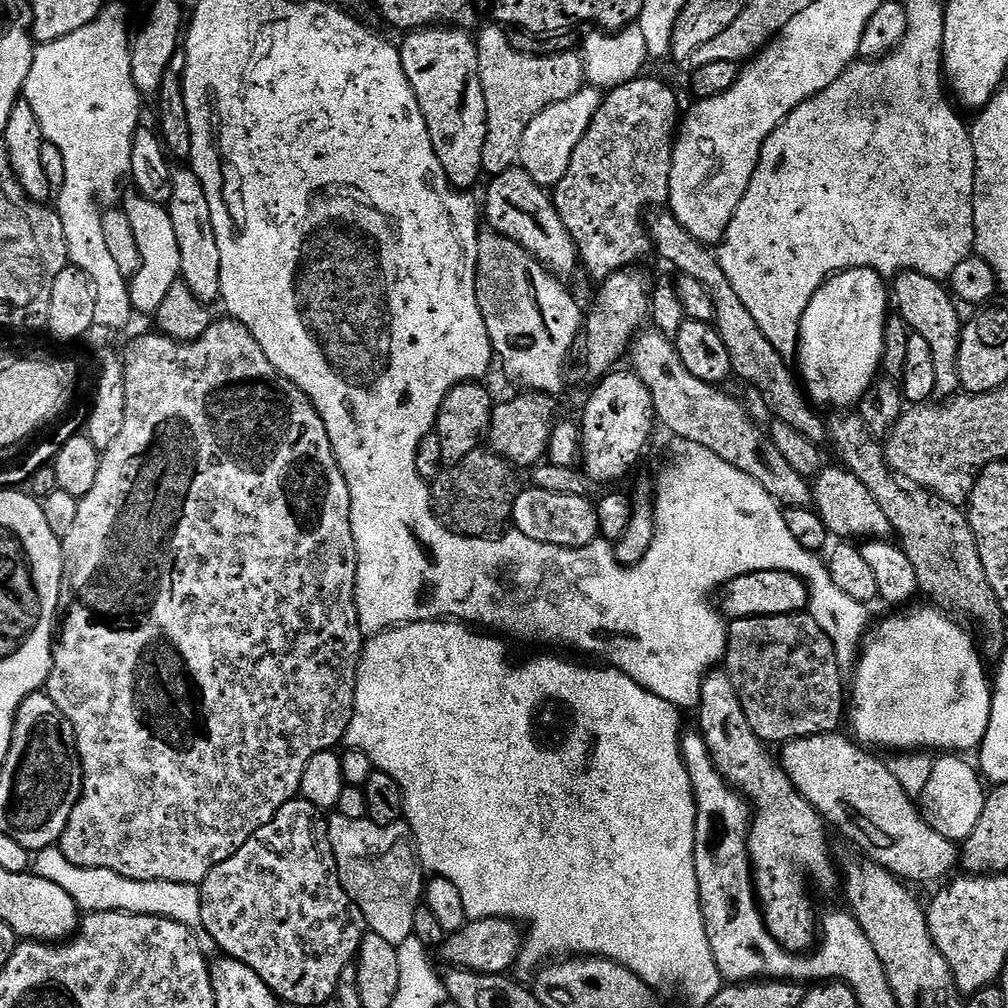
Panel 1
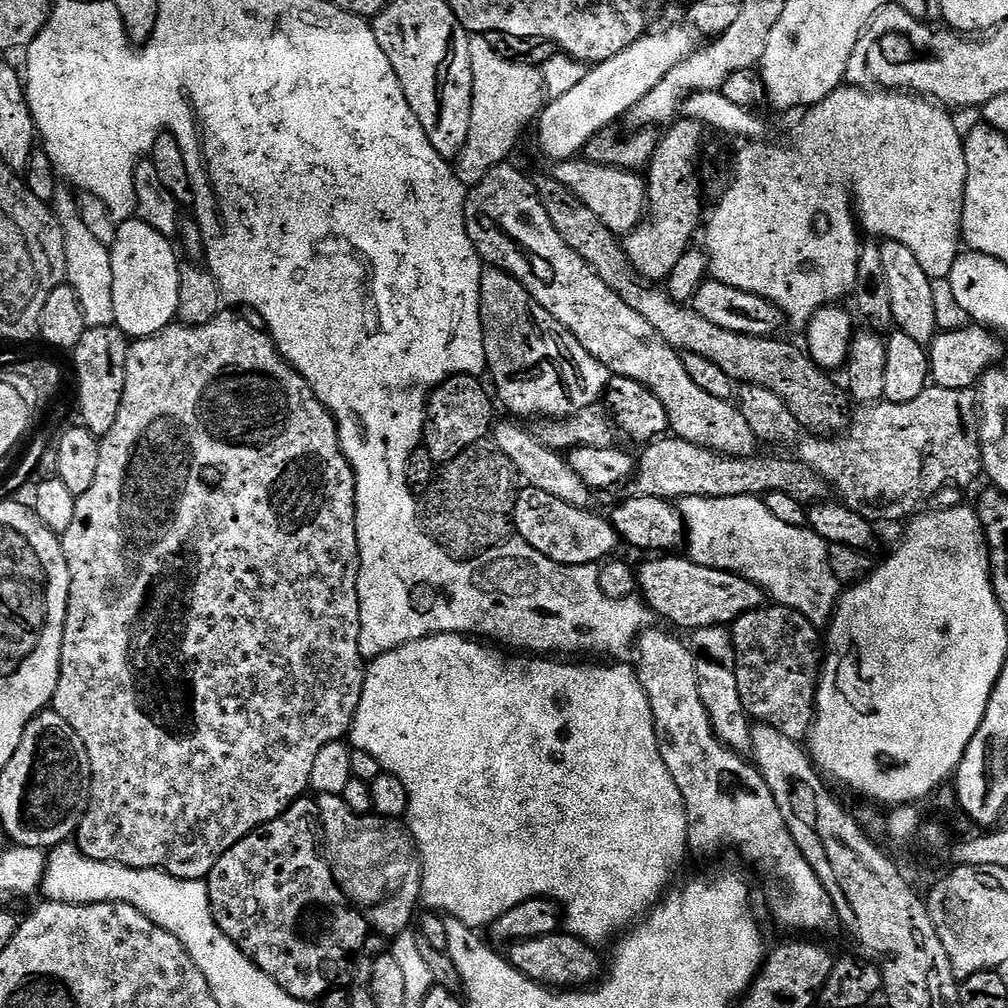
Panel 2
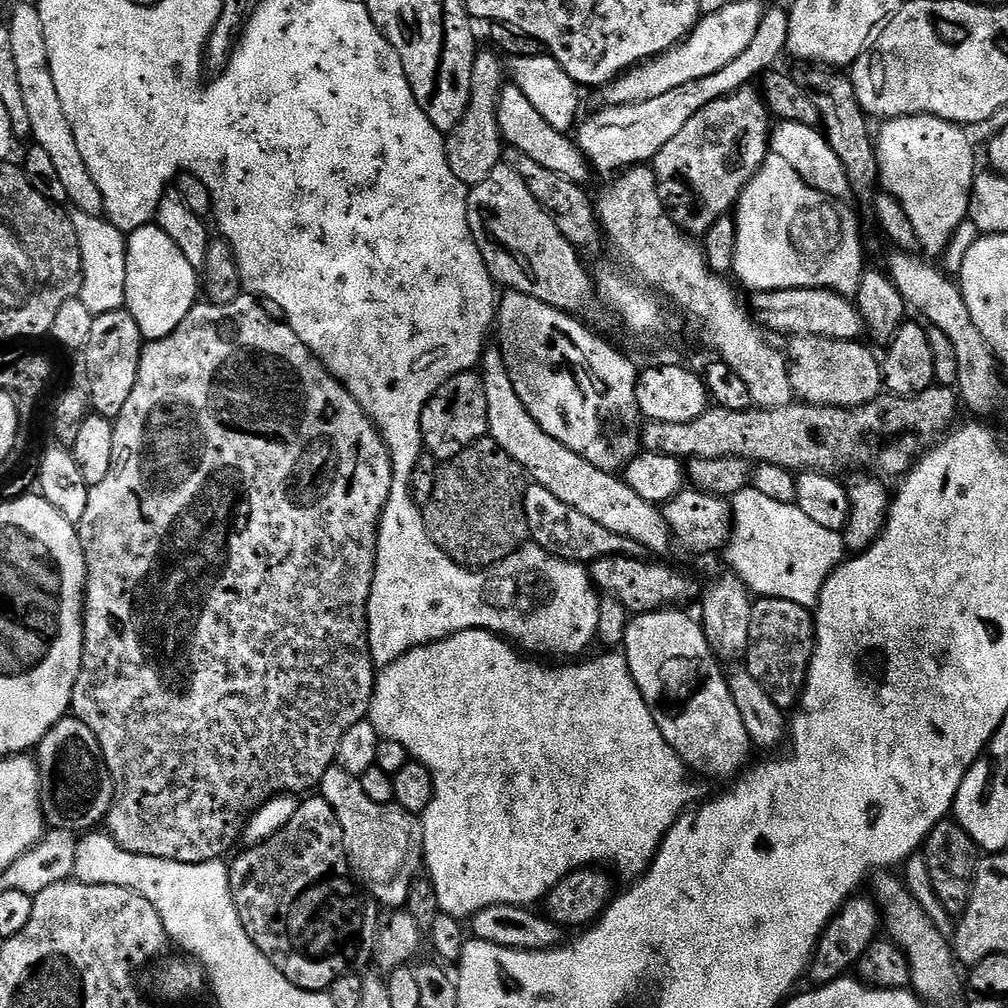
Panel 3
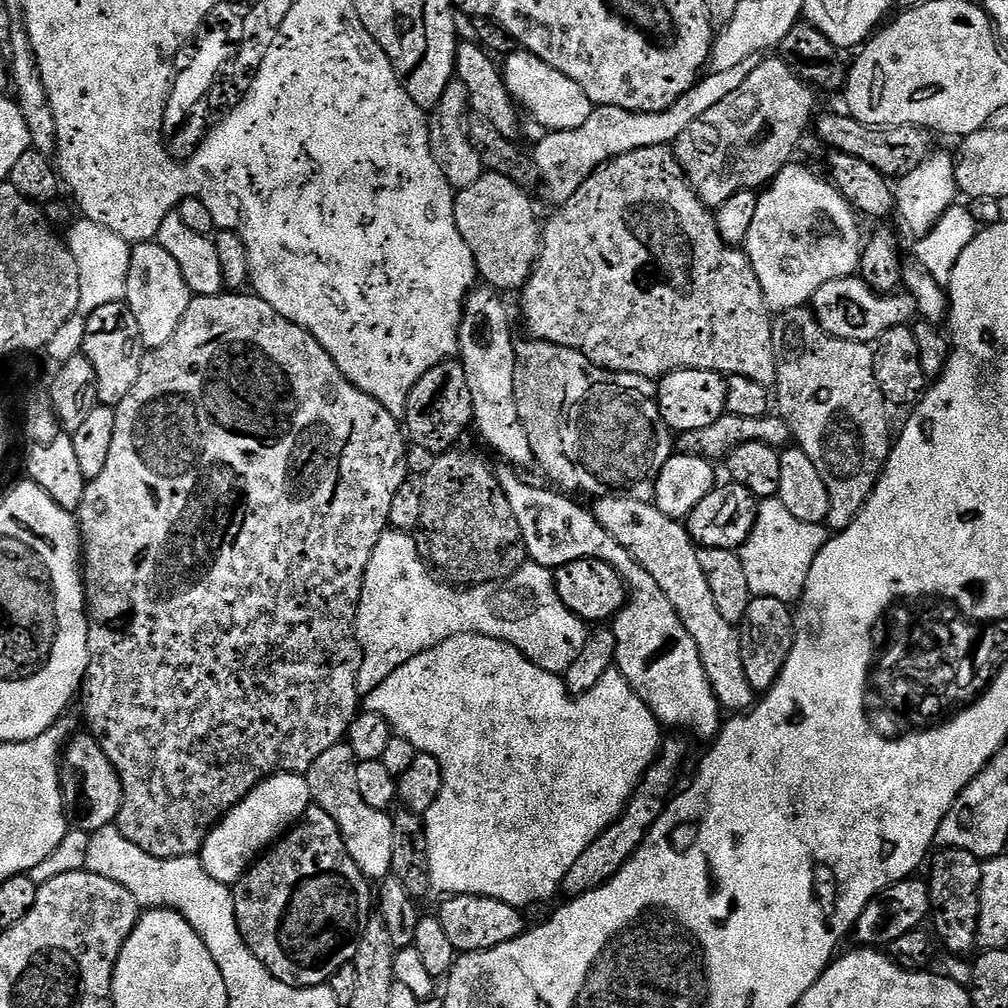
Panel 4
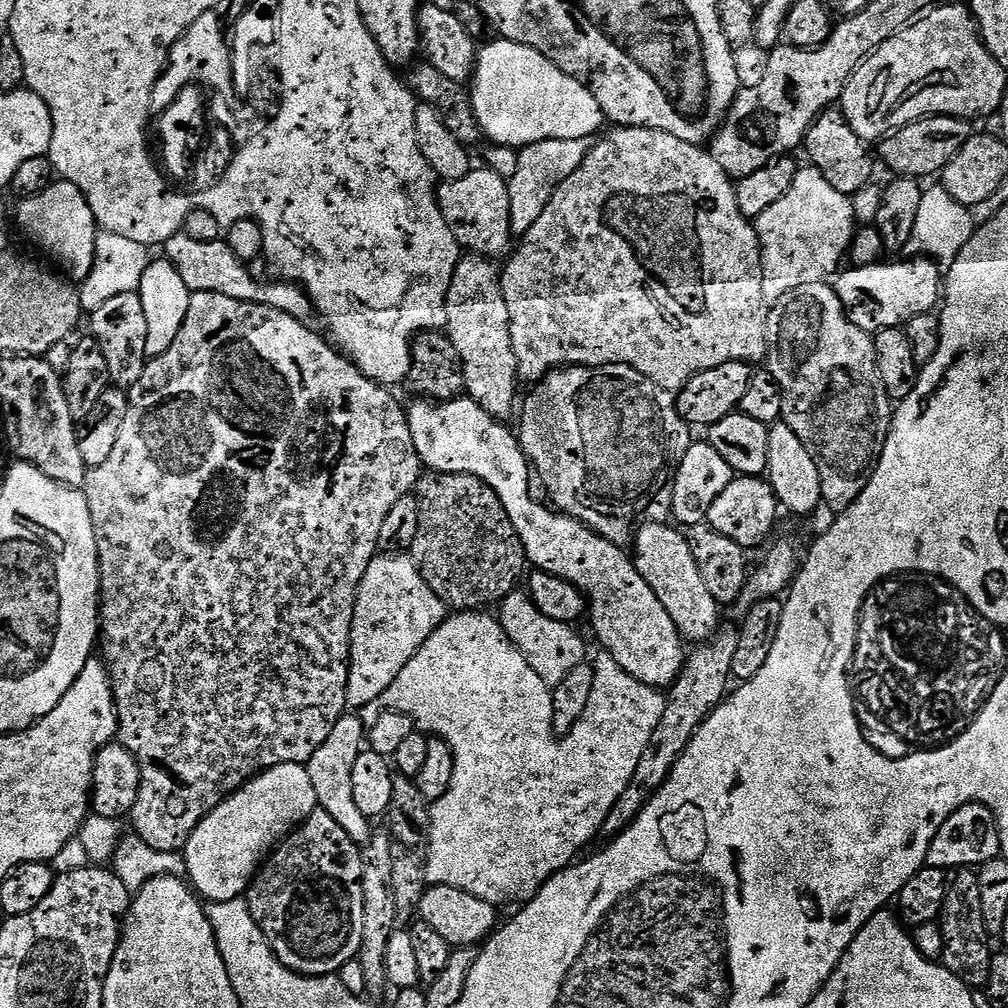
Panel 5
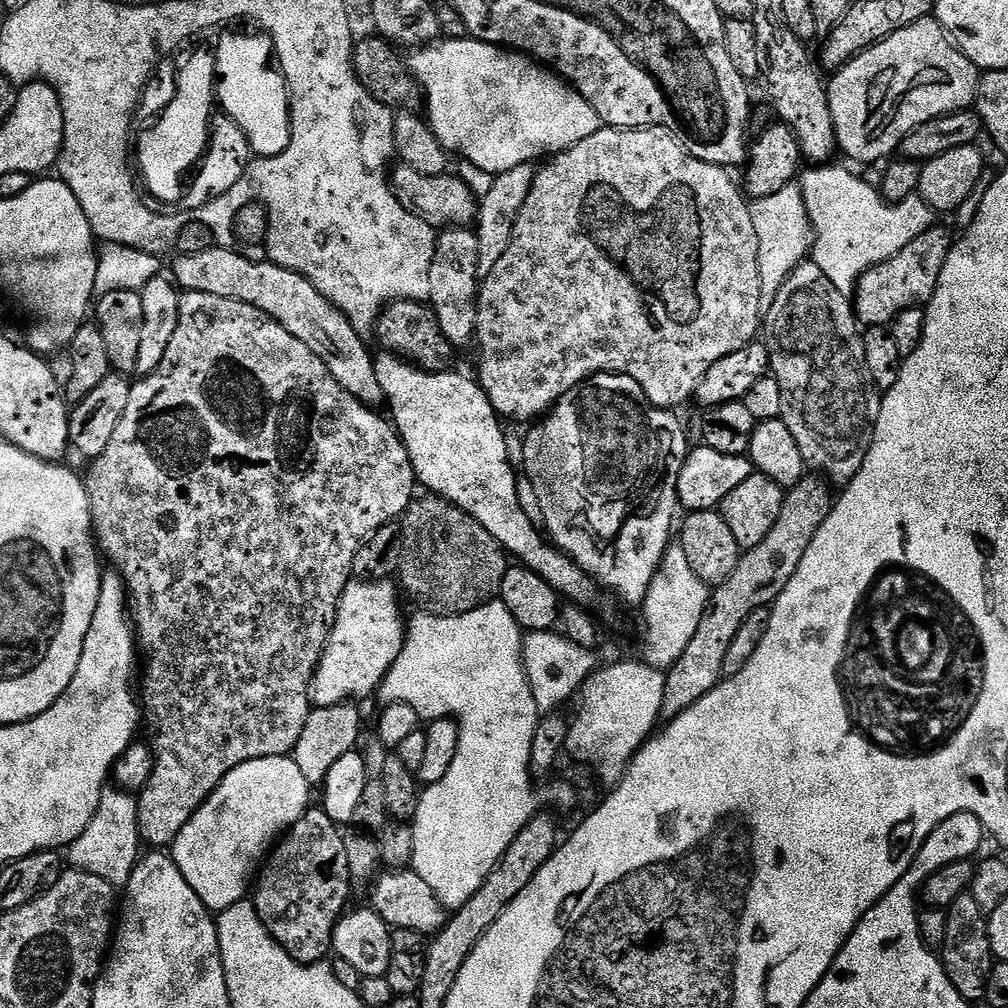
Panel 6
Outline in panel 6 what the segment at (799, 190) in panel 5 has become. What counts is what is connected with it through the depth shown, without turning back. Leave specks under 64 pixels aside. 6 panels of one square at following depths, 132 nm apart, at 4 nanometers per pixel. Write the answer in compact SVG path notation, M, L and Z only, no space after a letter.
M799 191L798 193L791 192L787 193L788 200L780 198L775 203L764 202L758 208L758 220L762 225L760 272L764 282L764 291L768 294L779 293L781 286L788 280L789 274L799 264L809 259L814 248L814 224L810 219L805 197Z

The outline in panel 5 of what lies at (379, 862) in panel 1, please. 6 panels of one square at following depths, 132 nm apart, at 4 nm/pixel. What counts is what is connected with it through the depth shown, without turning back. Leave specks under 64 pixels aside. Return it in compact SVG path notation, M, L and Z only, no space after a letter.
M341 715L340 719L333 724L326 742L322 742L320 749L308 759L306 767L310 774L310 782L314 782L317 805L323 812L330 814L330 818L334 818L334 822L338 822L338 826L342 826L346 834L350 834L354 843L364 846L372 836L371 826L373 825L368 817L358 810L351 792L351 772L355 760L366 744L366 724L363 724L356 716L359 715Z

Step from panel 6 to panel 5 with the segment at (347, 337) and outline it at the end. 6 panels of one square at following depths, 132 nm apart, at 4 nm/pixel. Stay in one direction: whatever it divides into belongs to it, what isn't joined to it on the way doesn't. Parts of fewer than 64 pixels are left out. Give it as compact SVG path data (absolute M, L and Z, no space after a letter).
M181 230L163 244L162 252L176 267L178 274L182 274L182 282L186 282L186 286L192 293L213 292L214 294L226 294L226 298L245 300L251 304L265 304L303 322L309 319L308 315L310 317L313 315L312 301L299 285L291 282L259 284L248 273L249 265L243 264L223 239L214 242L194 242L194 238L190 238Z

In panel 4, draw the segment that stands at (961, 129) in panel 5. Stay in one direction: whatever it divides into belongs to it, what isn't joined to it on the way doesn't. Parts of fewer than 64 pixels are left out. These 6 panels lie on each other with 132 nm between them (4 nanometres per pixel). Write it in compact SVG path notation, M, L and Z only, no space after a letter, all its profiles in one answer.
M821 111L814 120L814 132L822 143L832 152L841 152L860 158L869 166L874 166L887 178L899 178L910 174L933 151L933 133L917 124L903 124L893 128L876 128L873 124L863 124L850 114L839 116L836 112Z

